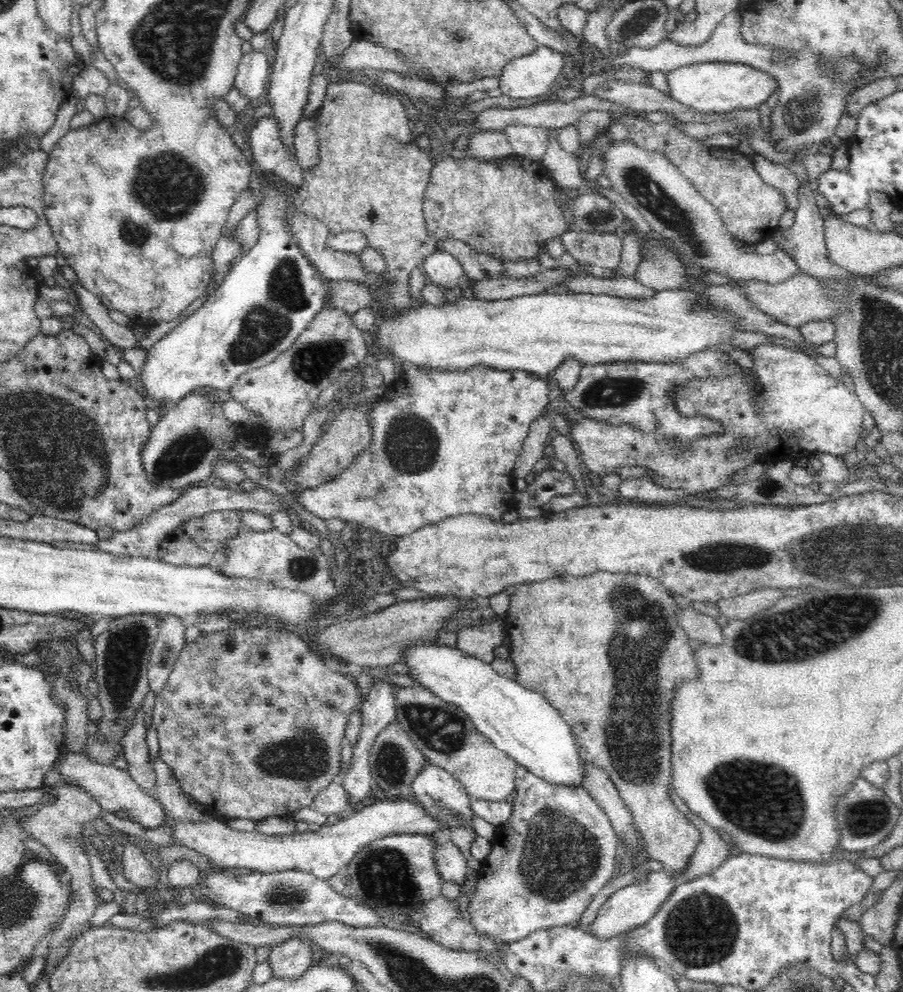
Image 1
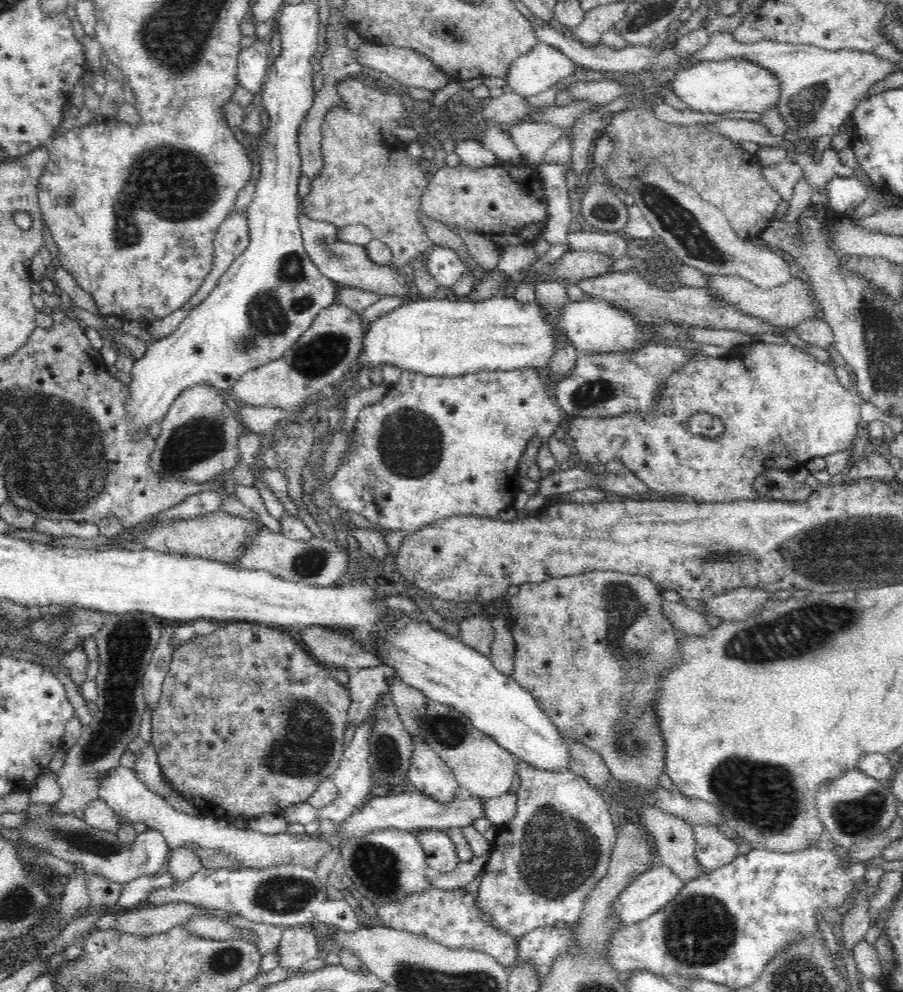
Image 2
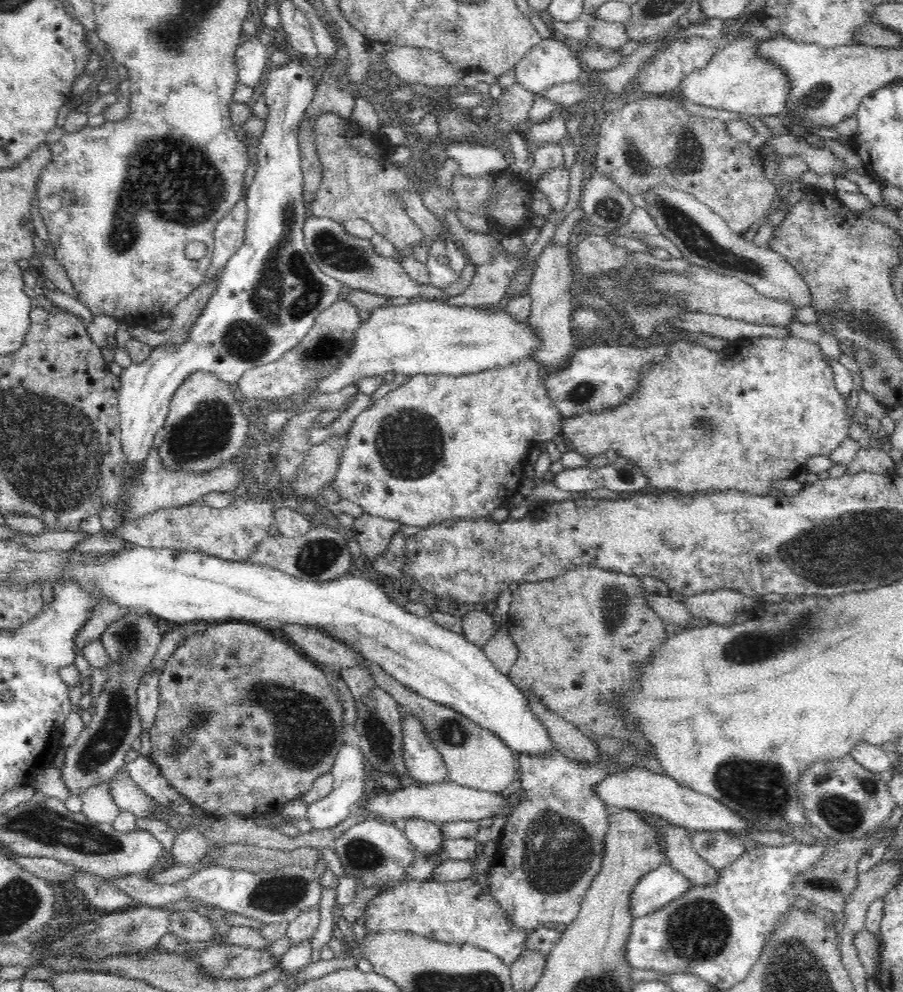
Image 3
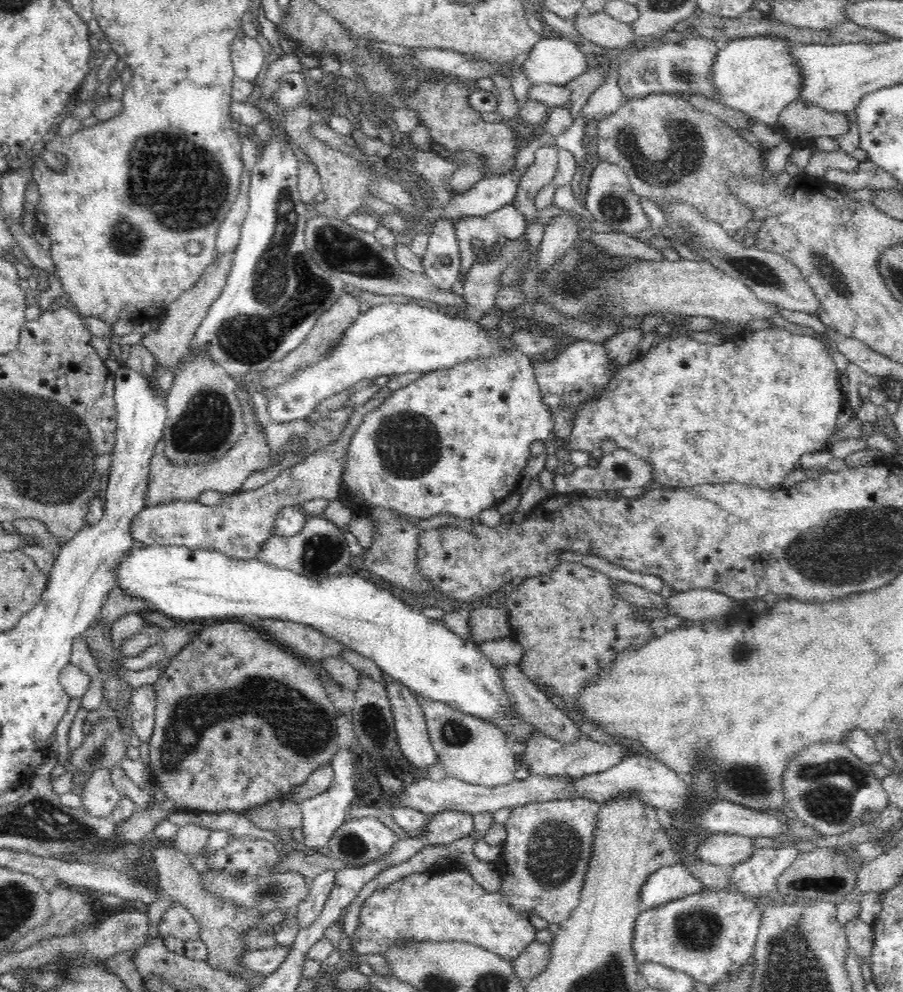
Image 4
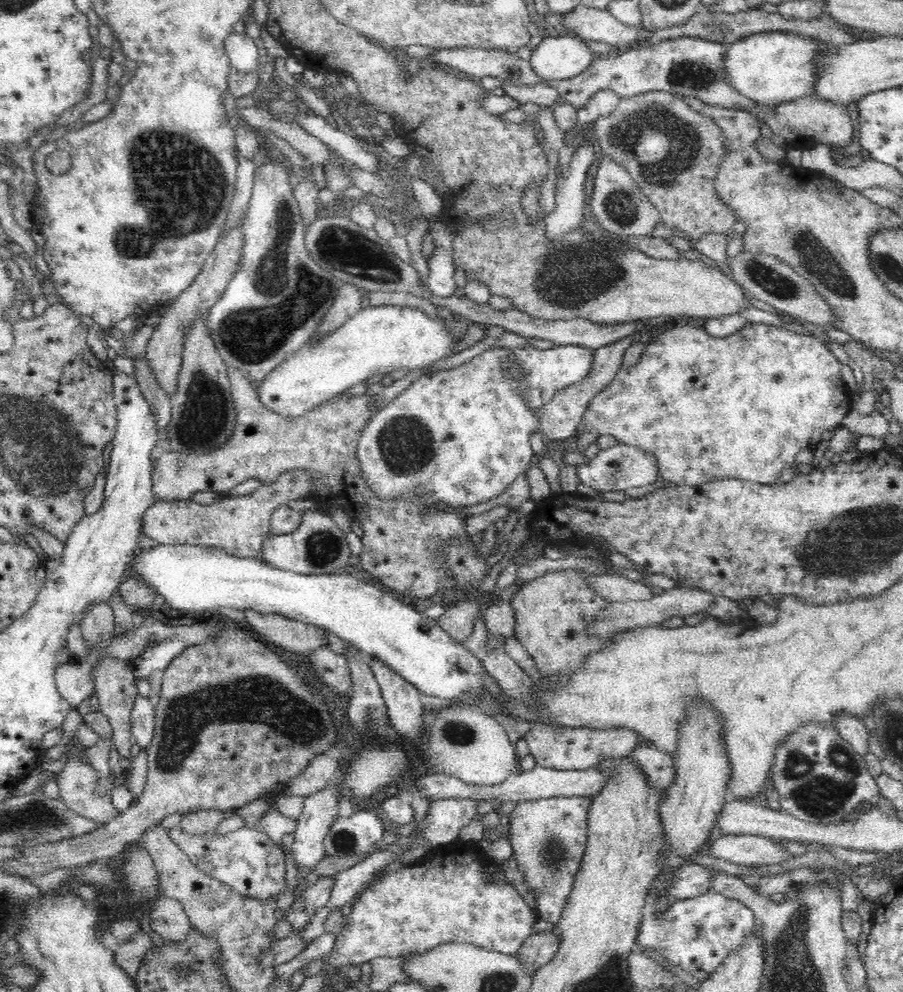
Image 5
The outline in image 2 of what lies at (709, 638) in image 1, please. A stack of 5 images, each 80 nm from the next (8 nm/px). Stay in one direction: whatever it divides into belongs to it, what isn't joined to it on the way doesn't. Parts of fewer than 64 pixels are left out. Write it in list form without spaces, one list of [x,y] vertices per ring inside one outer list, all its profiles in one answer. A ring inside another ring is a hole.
[[[663,599],[664,615],[672,622],[673,626],[686,636],[706,637],[711,634],[713,627],[708,623],[707,616],[683,602],[672,602]]]

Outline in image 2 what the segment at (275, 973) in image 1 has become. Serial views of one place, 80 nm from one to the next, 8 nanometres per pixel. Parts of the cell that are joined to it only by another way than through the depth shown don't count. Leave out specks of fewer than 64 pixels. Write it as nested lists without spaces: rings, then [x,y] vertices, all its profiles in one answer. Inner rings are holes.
[[[316,924],[286,927],[278,946],[279,965],[290,972],[302,968],[308,960],[318,956]]]

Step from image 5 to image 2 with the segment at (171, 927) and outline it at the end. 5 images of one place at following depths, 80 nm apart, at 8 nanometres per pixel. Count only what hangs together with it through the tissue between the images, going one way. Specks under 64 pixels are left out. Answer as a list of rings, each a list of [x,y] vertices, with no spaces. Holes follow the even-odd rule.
[[[206,914],[192,916],[190,920],[186,920],[182,925],[186,929],[190,929],[194,935],[212,940],[226,941],[240,938],[238,927],[234,927],[228,921],[224,921],[217,916],[207,916]]]

